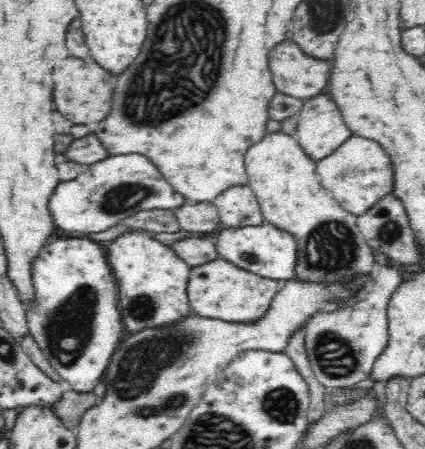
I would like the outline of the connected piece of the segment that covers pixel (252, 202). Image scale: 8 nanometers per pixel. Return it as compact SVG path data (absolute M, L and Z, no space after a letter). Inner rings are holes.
M246 183L230 186L212 201L218 220L228 226L257 226L265 223L257 199Z

